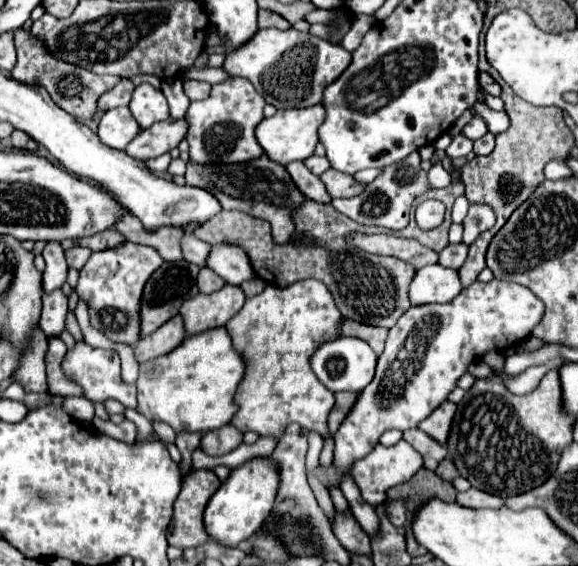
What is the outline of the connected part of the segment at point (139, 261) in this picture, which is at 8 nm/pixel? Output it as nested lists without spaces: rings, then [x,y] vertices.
[[[124,241],[114,249],[104,249],[92,253],[88,263],[80,271],[80,279],[76,285],[76,293],[88,301],[90,321],[114,343],[136,345],[140,339],[140,303],[142,289],[152,273],[164,263],[162,255],[148,245],[138,245],[132,241]]]

